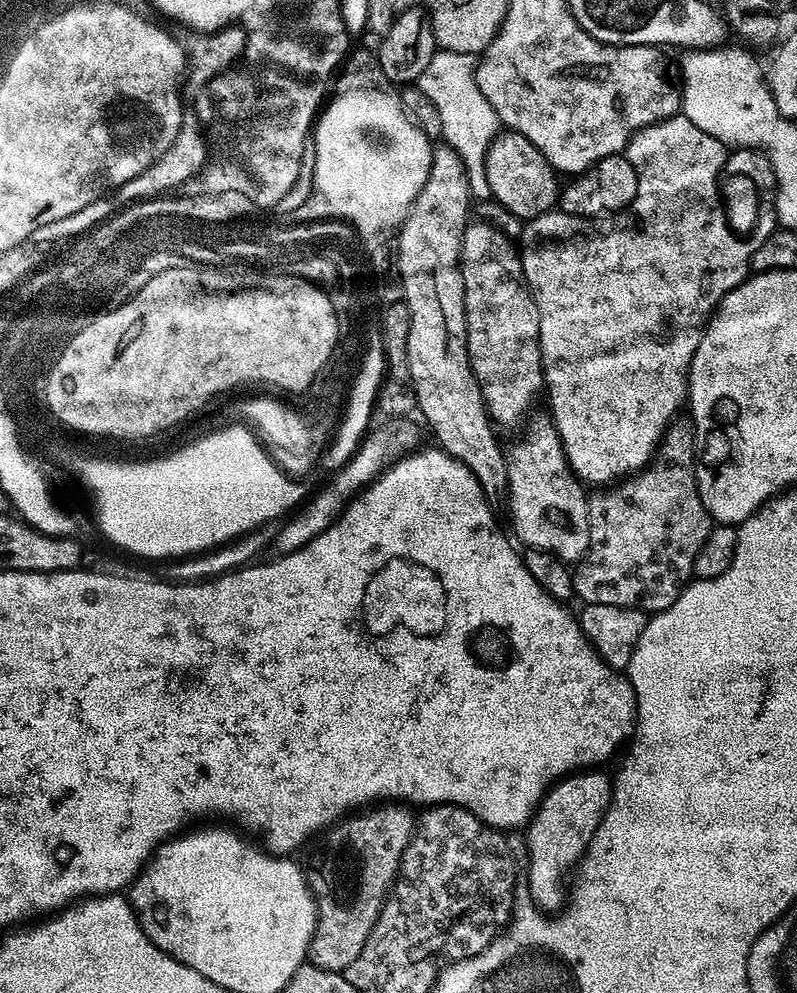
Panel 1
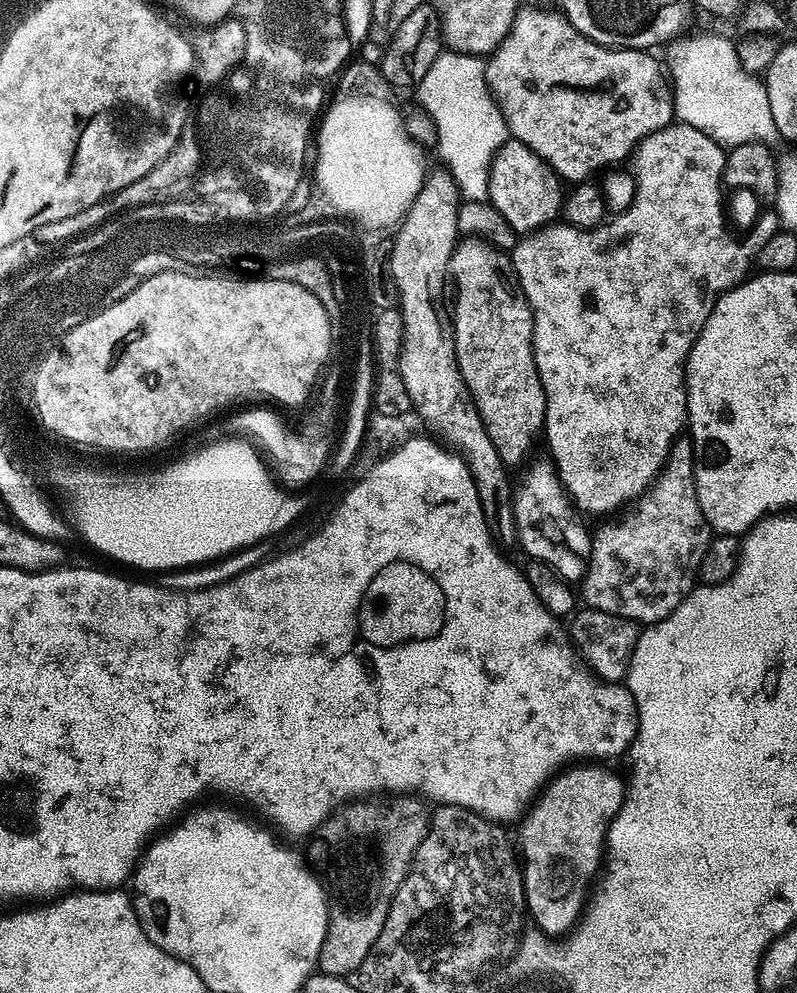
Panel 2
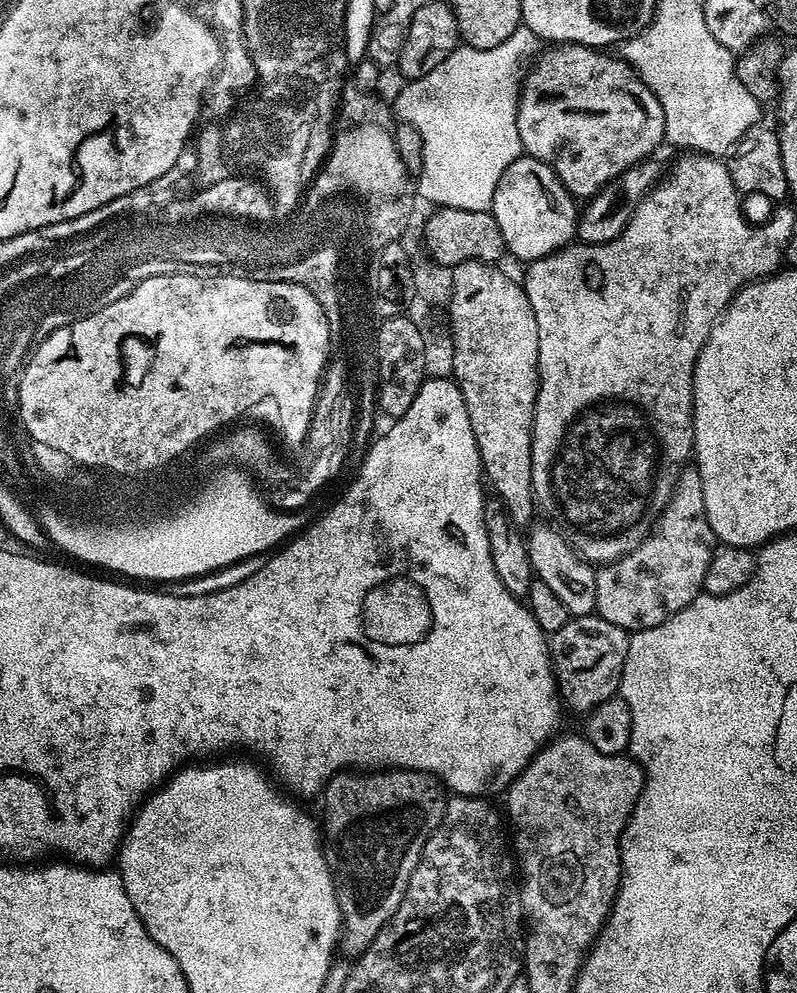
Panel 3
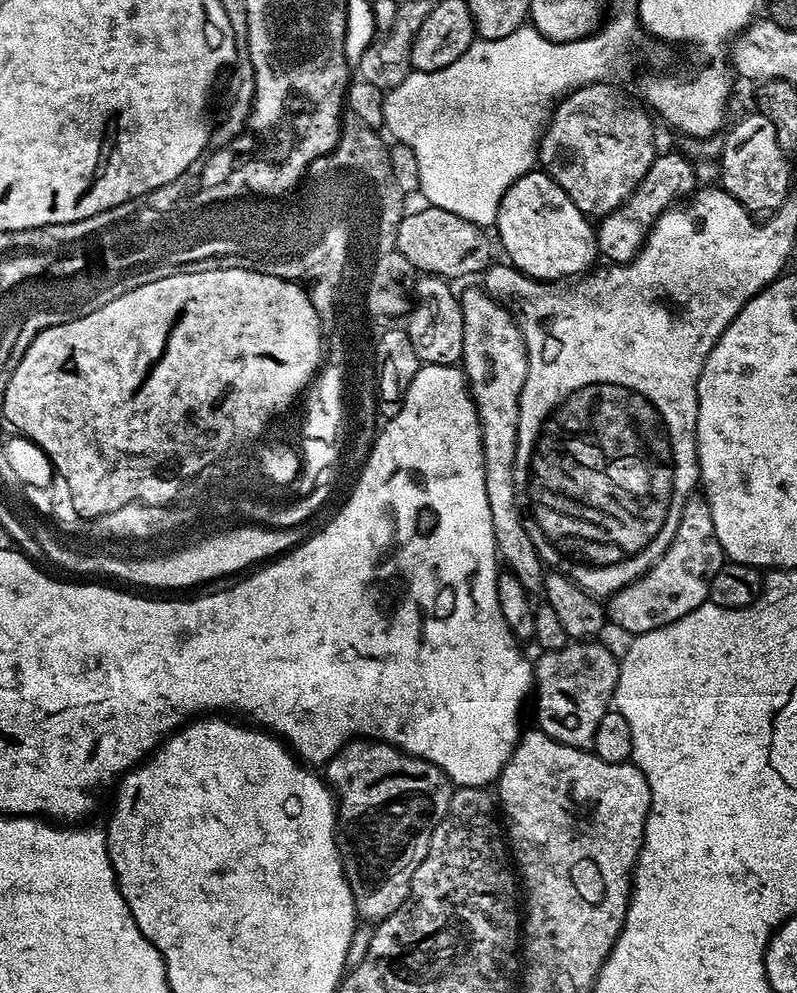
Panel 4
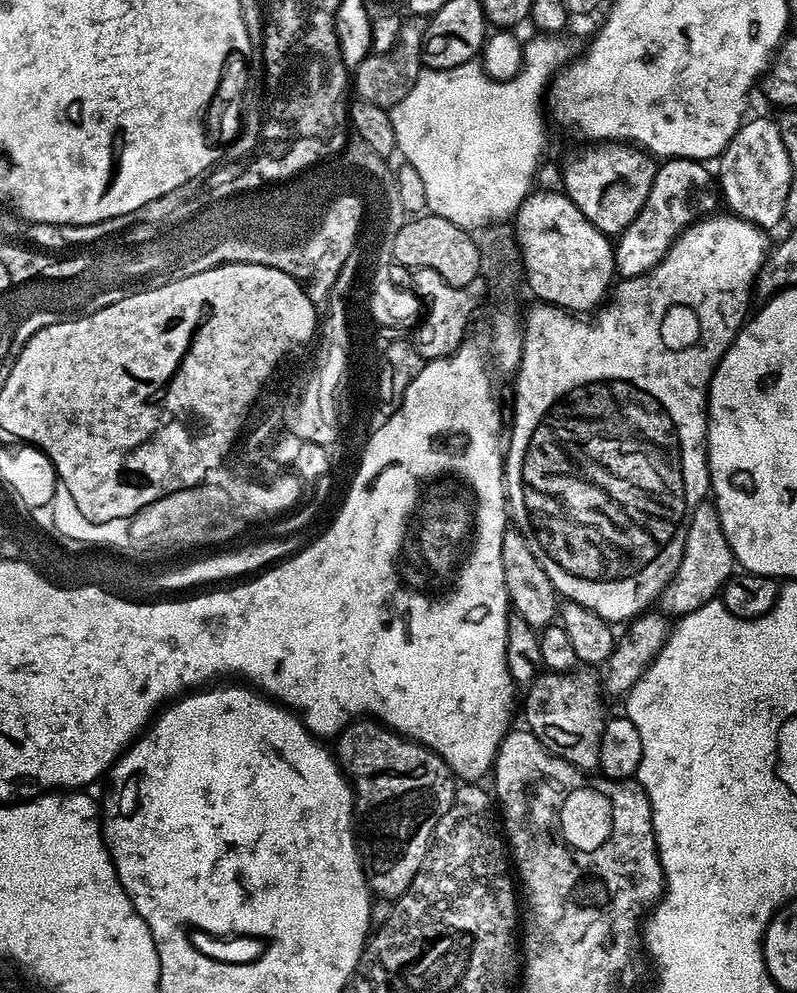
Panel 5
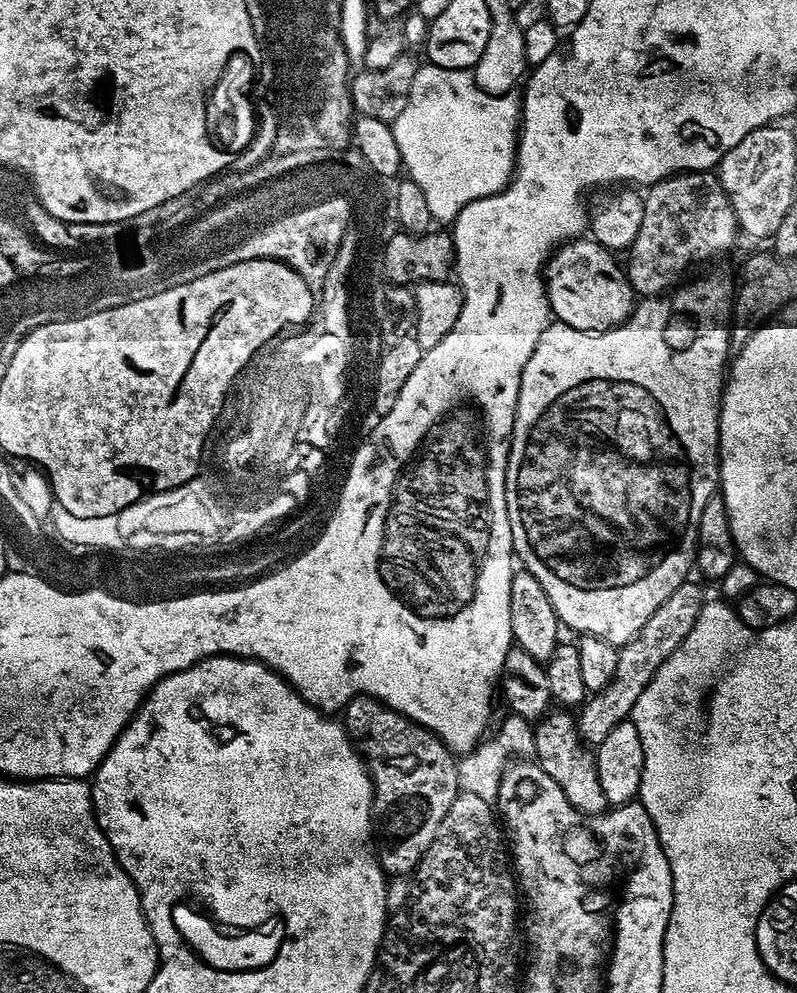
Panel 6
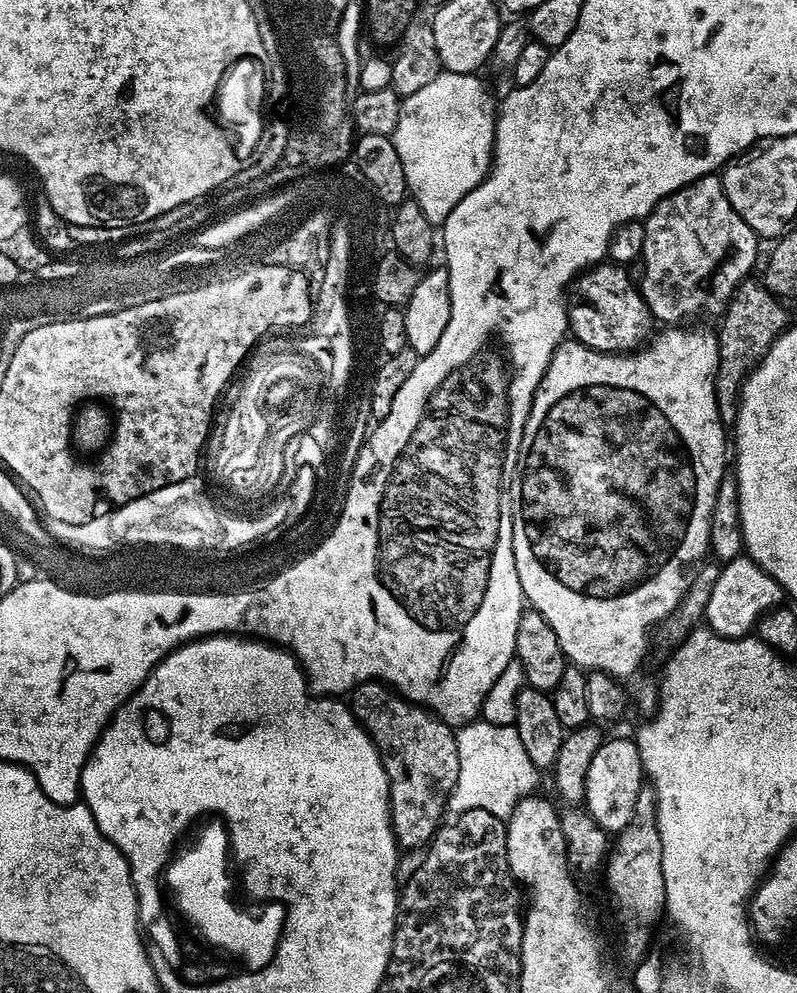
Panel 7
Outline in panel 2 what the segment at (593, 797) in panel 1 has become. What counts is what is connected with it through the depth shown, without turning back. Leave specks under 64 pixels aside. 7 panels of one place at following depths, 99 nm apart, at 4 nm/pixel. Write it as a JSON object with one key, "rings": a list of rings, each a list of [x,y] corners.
{"rings":[[[580,762],[575,766],[565,767],[563,770],[557,771],[550,780],[542,788],[538,795],[532,800],[530,807],[523,813],[520,824],[520,844],[518,840],[518,848],[522,853],[522,871],[524,874],[524,902],[526,905],[527,915],[530,917],[537,929],[543,932],[548,938],[564,938],[572,932],[577,924],[580,923],[581,917],[586,911],[586,905],[590,900],[590,893],[593,891],[594,882],[592,879],[596,876],[596,871],[601,871],[602,865],[606,860],[606,841],[608,838],[608,827],[610,822],[618,814],[618,810],[624,805],[624,793],[626,791],[626,780],[622,775],[619,776],[616,772],[611,772],[608,768],[603,768],[603,763],[600,762]]]}

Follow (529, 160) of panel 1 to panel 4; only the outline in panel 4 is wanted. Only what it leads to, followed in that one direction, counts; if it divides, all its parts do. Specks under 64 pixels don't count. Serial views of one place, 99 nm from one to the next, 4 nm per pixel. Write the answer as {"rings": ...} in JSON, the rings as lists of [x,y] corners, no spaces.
{"rings":[[[543,170],[522,174],[506,190],[498,206],[494,231],[500,235],[507,263],[535,280],[564,282],[587,273],[598,260],[593,221],[574,206],[570,194]]]}

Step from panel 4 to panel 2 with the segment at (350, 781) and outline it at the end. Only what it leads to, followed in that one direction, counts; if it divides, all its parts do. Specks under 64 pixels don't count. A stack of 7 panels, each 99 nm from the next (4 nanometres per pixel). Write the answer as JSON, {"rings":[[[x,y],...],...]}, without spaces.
{"rings":[[[372,794],[367,798],[352,798],[341,804],[311,833],[312,845],[306,851],[306,856],[318,873],[324,895],[328,898],[328,929],[317,964],[317,969],[323,975],[349,977],[361,965],[366,954],[370,954],[378,934],[382,934],[394,894],[398,894],[398,886],[402,886],[408,871],[412,869],[418,846],[428,832],[430,808],[427,806],[416,794]]]}

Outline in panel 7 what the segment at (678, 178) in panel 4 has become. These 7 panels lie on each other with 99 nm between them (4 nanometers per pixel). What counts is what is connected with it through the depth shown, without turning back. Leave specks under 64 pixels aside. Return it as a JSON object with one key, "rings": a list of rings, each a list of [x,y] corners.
{"rings":[[[719,175],[703,176],[679,188],[674,194],[662,198],[658,206],[643,221],[646,242],[644,243],[644,277],[639,277],[638,287],[644,301],[657,321],[664,326],[680,326],[692,322],[695,316],[723,317],[728,311],[736,289],[753,275],[756,255],[760,252],[761,241],[756,232],[742,222],[738,210],[730,206],[726,190]]]}

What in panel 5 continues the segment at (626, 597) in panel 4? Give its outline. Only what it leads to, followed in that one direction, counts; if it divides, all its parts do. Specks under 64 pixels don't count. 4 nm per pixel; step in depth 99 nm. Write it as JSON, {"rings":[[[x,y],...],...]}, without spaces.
{"rings":[[[715,503],[699,504],[690,518],[682,562],[678,562],[678,570],[673,574],[672,581],[659,594],[659,611],[669,617],[679,618],[698,610],[703,604],[713,603],[721,595],[724,583],[733,574],[734,557],[730,542],[726,542]]]}

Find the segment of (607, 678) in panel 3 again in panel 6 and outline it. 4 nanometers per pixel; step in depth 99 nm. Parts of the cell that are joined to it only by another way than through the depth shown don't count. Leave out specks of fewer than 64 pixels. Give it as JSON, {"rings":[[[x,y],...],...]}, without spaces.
{"rings":[[[568,710],[549,711],[535,725],[536,750],[535,759],[540,768],[562,786],[562,794],[570,802],[572,808],[578,809],[585,818],[595,818],[609,807],[607,798],[602,794],[602,786],[598,782],[595,755],[586,747],[580,738],[580,730],[573,713]]]}

